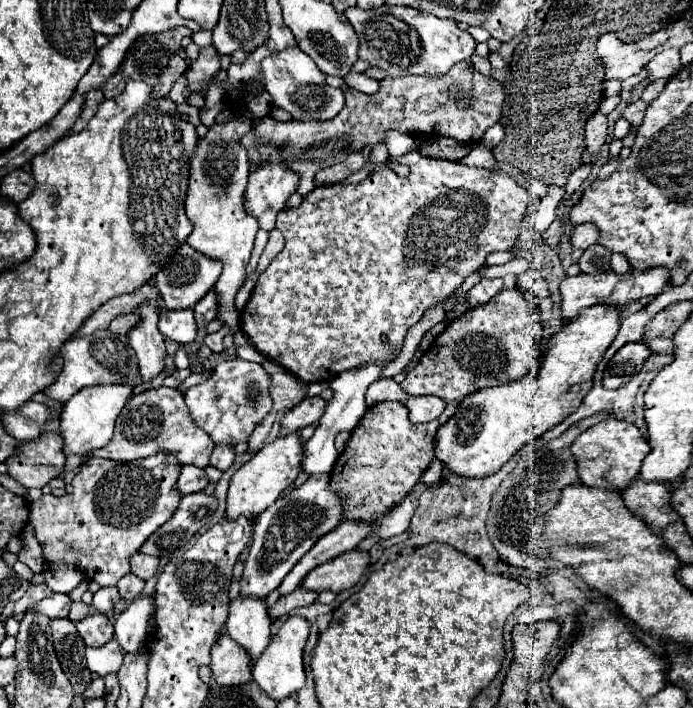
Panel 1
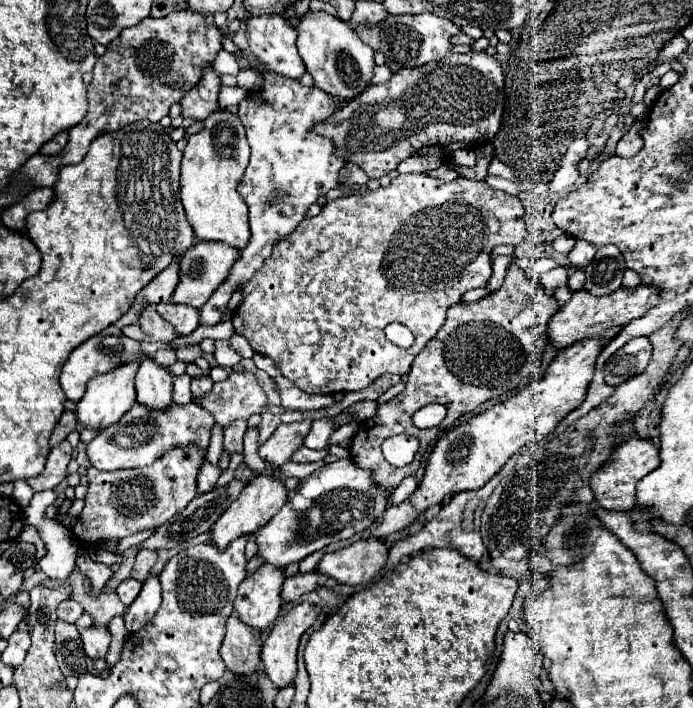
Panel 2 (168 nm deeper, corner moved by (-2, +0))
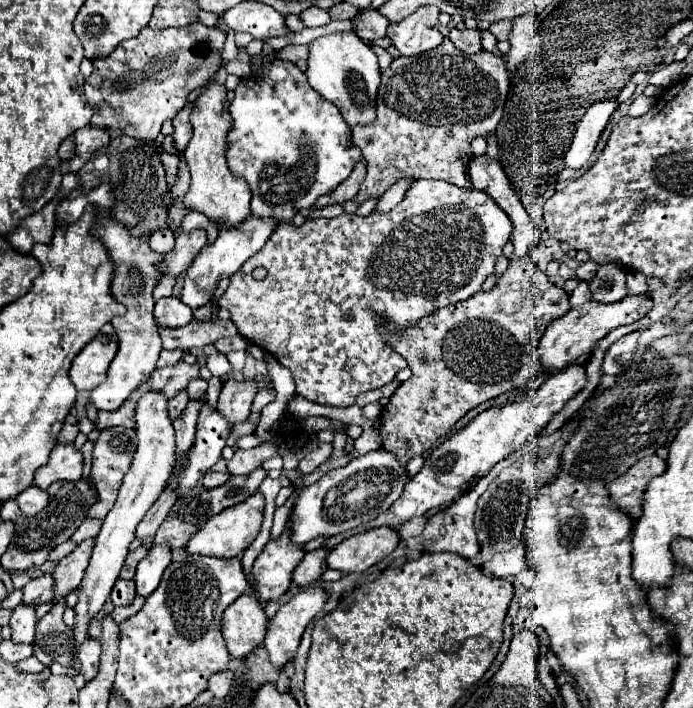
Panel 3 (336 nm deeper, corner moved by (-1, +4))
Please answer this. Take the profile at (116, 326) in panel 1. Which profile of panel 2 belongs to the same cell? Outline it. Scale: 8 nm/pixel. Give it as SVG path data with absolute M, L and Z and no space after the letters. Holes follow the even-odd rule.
M147 306L145 314L139 318L137 324L125 326L123 334L139 340L139 342L173 342L177 340L177 330L173 330L173 326L169 326L169 322L165 322L163 318L159 318L155 306Z

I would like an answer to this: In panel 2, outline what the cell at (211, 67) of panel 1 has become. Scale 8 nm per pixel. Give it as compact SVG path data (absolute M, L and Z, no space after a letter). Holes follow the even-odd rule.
M209 66L207 70L203 70L201 82L183 96L181 116L191 120L205 120L211 112L219 110L219 104L217 104L219 88L221 88L219 74Z

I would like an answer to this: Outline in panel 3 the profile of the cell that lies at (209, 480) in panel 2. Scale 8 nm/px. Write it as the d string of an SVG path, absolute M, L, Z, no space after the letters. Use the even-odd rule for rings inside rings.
M206 472L206 476L202 478L204 488L216 488L222 486L226 480L230 478L230 474L220 474L220 472Z

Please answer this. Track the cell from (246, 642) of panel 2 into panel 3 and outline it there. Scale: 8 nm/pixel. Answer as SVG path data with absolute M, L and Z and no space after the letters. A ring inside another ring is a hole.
M244 592L224 610L222 616L222 634L230 656L246 658L252 650L262 646L266 626L268 618L264 608L256 602L256 598L252 598L250 592Z

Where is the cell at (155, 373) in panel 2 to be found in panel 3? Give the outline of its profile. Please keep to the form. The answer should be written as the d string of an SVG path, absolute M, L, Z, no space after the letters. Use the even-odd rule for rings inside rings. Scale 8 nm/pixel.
M150 390L138 400L138 404L136 404L136 436L138 436L138 450L134 454L132 468L124 476L124 482L120 486L118 500L116 500L114 508L108 512L106 522L102 522L104 530L100 528L100 534L96 536L92 558L86 568L84 580L80 584L78 604L74 606L74 610L76 610L76 624L74 624L76 646L80 646L80 642L84 638L88 638L88 622L104 608L104 604L110 596L110 590L112 590L114 582L118 580L120 568L128 554L128 546L132 542L132 534L134 534L140 518L144 518L144 514L148 512L148 506L152 506L152 502L156 502L156 498L162 494L162 490L172 474L172 468L176 462L174 426L168 416L168 398L162 390Z

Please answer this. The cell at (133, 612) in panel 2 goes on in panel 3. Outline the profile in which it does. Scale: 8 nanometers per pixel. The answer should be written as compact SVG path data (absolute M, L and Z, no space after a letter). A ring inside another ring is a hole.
M160 544L160 546L152 546L148 556L140 562L140 566L136 568L136 592L142 598L148 598L160 584L162 572L166 570L166 566L172 562L172 554L170 548Z

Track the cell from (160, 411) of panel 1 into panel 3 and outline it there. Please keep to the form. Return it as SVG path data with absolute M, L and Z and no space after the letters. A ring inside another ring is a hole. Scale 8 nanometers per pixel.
M106 428L100 430L100 438L94 442L94 454L92 454L92 478L96 482L96 490L100 500L88 511L87 518L97 518L104 520L114 503L122 478L126 476L132 458L136 452L136 432L130 428Z

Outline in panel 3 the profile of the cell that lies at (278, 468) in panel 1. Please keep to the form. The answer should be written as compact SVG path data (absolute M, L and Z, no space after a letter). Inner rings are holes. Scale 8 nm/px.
M254 492L248 500L230 506L228 510L222 510L220 514L212 516L188 542L186 552L194 554L206 554L206 556L216 556L216 558L230 558L230 556L240 556L258 536L260 526L264 520L264 494Z

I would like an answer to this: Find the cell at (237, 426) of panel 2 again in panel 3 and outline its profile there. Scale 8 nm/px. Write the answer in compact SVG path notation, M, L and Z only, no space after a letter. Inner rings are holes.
M226 380L218 398L218 412L234 426L238 422L246 422L250 414L250 404L256 396L256 382L254 380Z

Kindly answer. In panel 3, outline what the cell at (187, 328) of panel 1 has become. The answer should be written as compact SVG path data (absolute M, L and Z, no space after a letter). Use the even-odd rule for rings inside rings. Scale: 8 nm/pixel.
M168 296L168 298L160 298L154 306L154 318L158 324L162 326L186 326L194 320L192 316L192 308L186 306L180 298L176 296Z

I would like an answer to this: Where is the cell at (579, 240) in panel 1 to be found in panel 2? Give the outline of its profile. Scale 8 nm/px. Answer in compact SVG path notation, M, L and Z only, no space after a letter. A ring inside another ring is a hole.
M577 240L575 248L569 252L569 260L571 260L571 266L575 266L577 270L583 270L591 260L593 260L593 254L597 250L593 250L593 246L585 240Z

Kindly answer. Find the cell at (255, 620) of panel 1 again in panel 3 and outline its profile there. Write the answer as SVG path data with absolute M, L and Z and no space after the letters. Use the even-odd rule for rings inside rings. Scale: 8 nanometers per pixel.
M288 530L278 540L270 540L252 566L254 596L264 604L278 600L290 588L292 570L302 558L302 548L288 546Z

